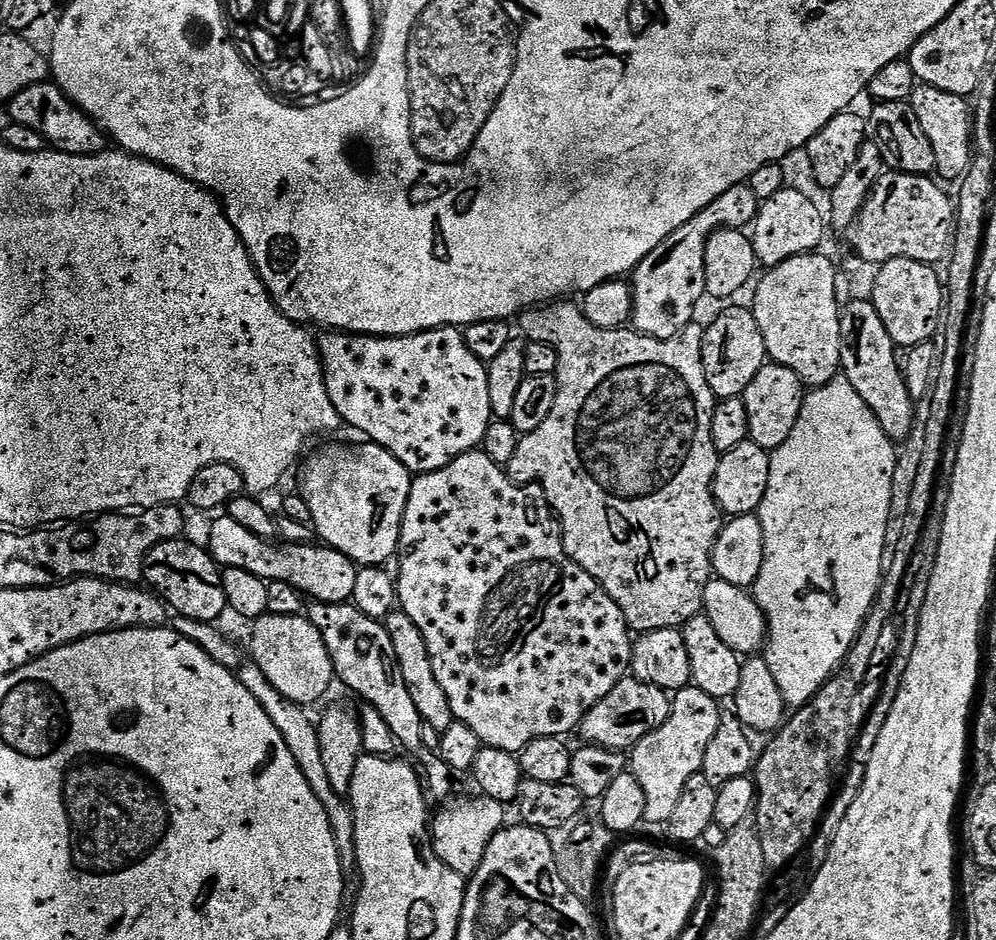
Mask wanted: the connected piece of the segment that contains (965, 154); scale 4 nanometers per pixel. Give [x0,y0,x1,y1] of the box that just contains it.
[910,86,973,181]

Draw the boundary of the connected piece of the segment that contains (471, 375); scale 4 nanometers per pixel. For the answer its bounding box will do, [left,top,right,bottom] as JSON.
[318,327,494,474]

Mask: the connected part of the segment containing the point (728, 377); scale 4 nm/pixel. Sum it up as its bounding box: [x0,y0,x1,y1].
[702,307,769,401]

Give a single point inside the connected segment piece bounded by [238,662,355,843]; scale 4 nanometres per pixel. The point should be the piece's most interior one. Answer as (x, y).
(292, 720)

